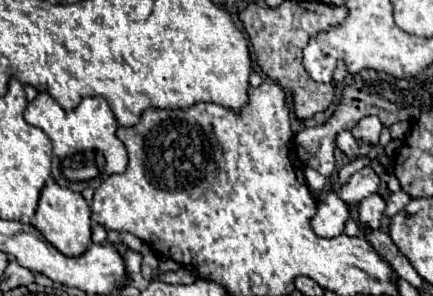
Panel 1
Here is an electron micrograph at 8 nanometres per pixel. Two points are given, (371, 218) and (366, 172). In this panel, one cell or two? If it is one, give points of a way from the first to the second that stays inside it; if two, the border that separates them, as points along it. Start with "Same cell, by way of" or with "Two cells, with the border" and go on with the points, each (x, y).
Two cells, with the border (359, 204), (362, 200), (365, 200), (365, 197), (369, 197), (369, 195), (372, 195), (373, 193), (377, 192)

